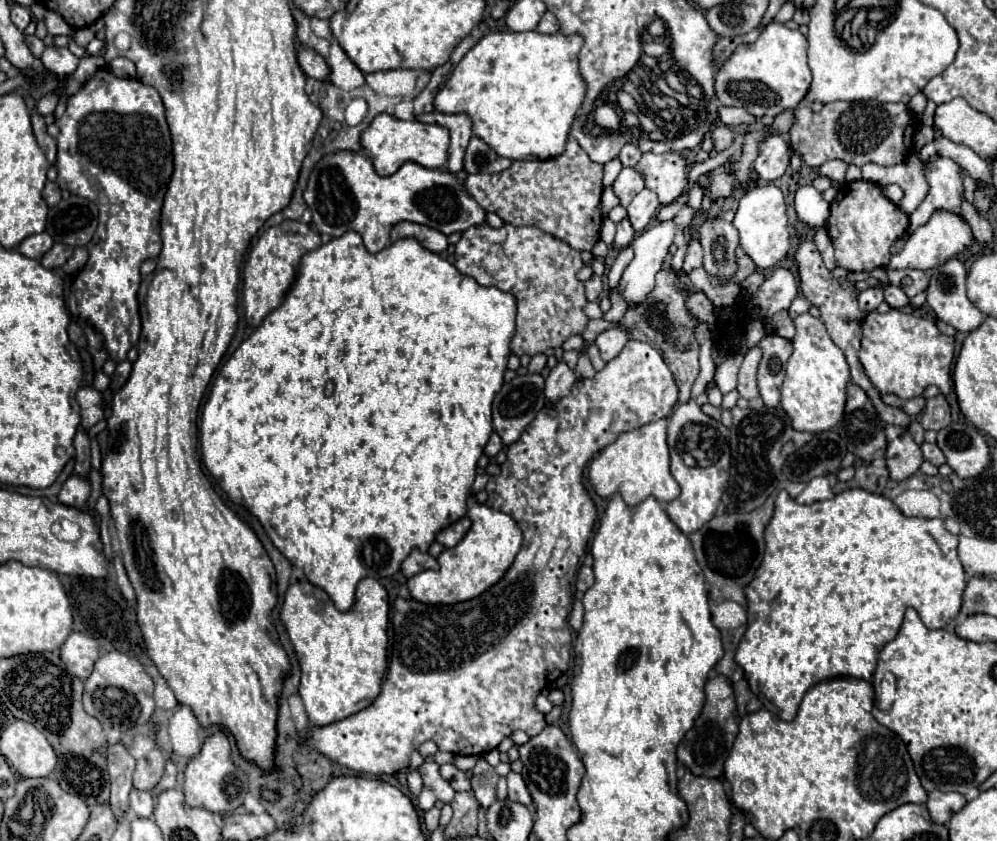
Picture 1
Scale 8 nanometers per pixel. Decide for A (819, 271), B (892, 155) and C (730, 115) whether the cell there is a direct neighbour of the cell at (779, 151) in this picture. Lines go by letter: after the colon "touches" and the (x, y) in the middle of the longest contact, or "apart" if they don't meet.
A: apart
B: touches (788, 143)
C: apart

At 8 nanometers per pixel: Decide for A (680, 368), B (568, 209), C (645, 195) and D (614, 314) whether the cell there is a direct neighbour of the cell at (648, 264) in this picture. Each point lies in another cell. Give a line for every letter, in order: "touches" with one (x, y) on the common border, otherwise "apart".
A: touches (651, 289)
B: apart
C: touches (645, 229)
D: touches (622, 297)

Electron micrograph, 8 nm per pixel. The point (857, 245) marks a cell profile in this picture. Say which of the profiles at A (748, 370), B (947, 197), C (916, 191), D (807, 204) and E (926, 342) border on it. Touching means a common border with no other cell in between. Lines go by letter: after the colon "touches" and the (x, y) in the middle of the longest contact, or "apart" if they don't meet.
A: apart
B: touches (908, 225)
C: touches (871, 181)
D: touches (829, 214)
E: apart

